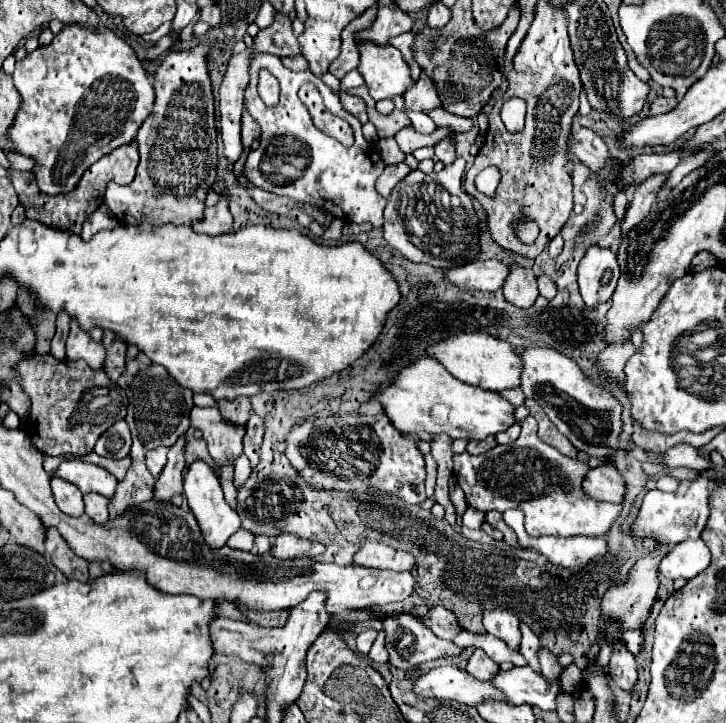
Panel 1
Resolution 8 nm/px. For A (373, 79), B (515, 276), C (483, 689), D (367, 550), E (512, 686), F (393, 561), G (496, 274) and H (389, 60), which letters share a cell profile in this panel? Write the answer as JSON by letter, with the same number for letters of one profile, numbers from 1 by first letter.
{"A":1,"B":2,"C":3,"D":4,"E":5,"F":4,"G":6,"H":1}

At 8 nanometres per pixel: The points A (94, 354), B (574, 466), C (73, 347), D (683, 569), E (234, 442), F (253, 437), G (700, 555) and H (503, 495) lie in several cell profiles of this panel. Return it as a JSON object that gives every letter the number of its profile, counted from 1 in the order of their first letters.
{"A":1,"B":2,"C":1,"D":3,"E":4,"F":5,"G":3,"H":2}

